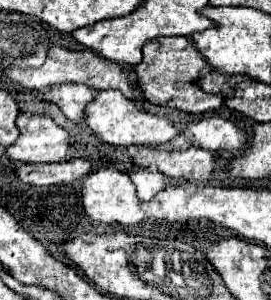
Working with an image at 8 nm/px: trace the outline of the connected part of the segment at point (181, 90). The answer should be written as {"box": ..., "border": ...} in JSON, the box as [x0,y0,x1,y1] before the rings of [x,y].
{"box":[136,37,224,113],"border":[[[158,37],[146,43],[142,53],[144,61],[136,65],[136,73],[138,85],[144,89],[144,99],[148,99],[150,103],[182,109],[188,113],[204,113],[220,109],[224,105],[222,95],[204,93],[202,87],[198,85],[200,71],[208,69],[208,63],[190,37]]]}

